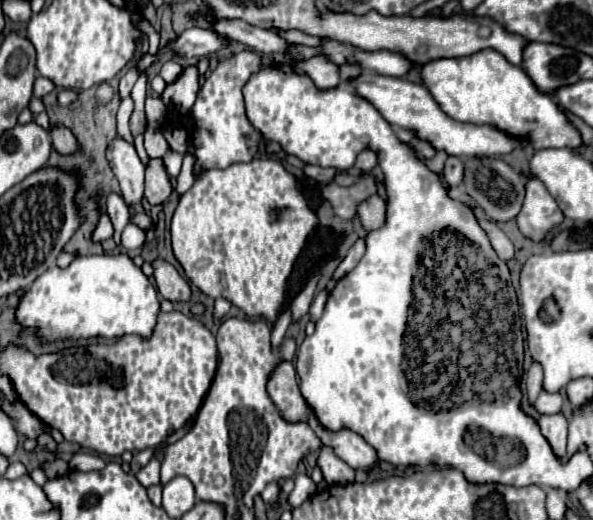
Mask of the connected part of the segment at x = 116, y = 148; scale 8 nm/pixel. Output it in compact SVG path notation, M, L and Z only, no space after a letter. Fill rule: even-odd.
M116 138L110 146L108 146L108 162L114 170L114 174L118 176L120 182L120 192L124 202L130 208L130 216L132 222L142 228L144 232L152 230L156 224L154 220L146 214L142 200L144 200L144 164L140 162L136 148L132 144L128 144L122 138Z

